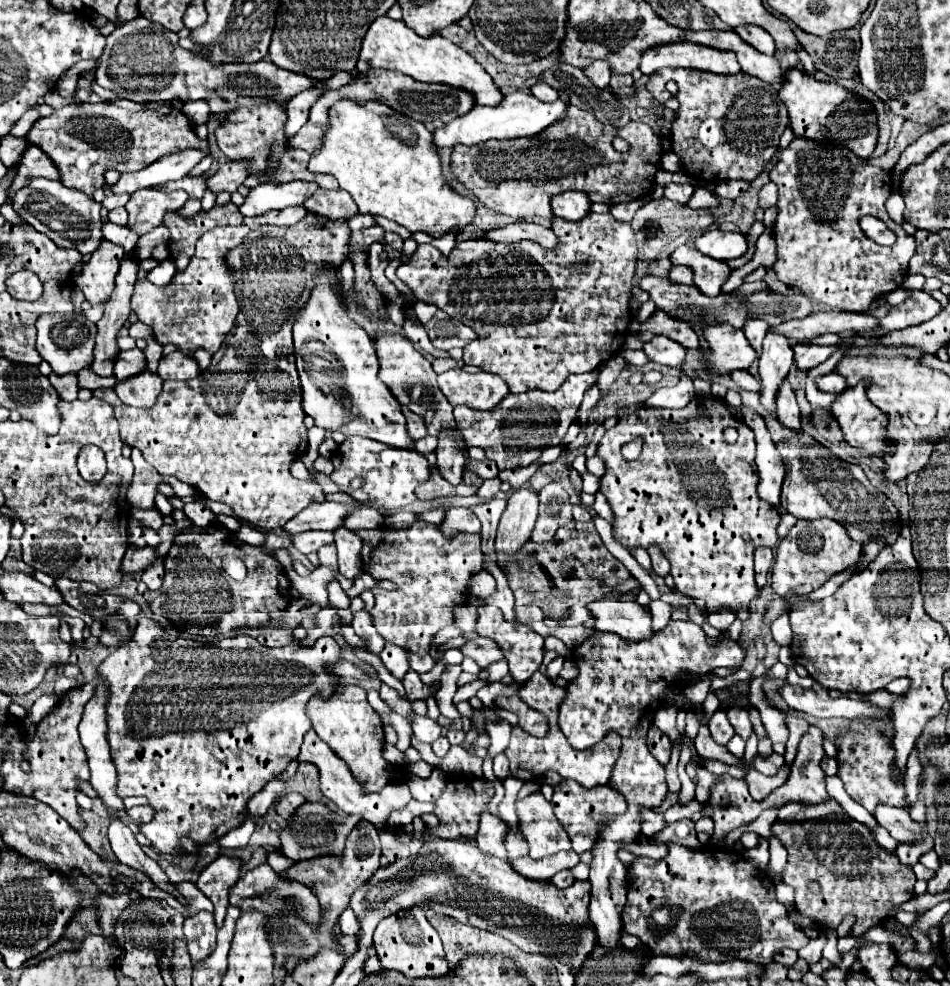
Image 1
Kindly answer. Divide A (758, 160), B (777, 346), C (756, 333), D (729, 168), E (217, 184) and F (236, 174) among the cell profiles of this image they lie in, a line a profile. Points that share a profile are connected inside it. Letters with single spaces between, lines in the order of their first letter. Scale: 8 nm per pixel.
A D
B
C
E F

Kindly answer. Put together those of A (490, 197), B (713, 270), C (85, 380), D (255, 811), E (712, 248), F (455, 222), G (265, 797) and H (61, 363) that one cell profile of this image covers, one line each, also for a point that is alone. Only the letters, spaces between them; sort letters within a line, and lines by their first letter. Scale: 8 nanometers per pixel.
A
B
C
D G
E
F
H

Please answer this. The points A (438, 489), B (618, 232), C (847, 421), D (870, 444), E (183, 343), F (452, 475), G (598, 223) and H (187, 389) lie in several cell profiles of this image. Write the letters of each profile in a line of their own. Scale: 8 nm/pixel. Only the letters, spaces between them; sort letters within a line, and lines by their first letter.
A
B G
C D
E
F
H

